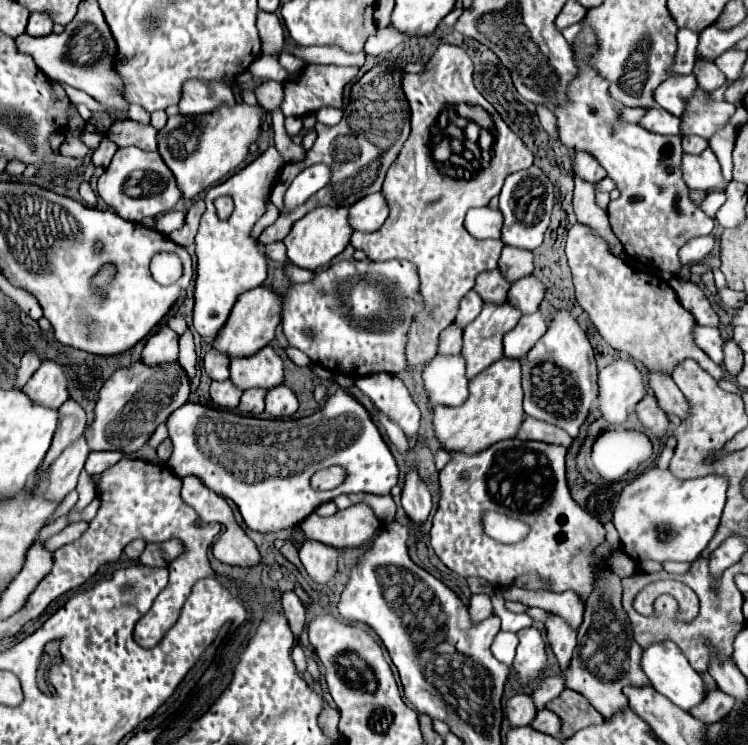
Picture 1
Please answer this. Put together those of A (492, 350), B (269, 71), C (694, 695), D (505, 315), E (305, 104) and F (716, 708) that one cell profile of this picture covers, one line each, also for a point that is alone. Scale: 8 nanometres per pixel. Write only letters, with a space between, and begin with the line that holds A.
A D
B
C
E
F

